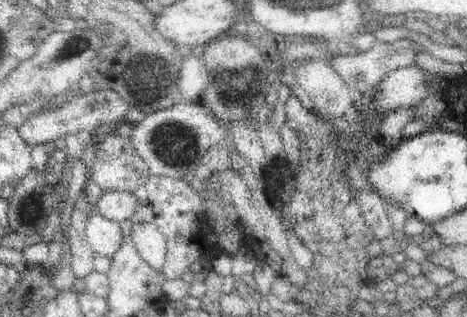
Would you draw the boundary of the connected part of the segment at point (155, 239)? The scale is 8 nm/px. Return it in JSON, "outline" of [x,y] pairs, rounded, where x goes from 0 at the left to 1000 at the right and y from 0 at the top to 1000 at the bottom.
{"outline":[[[321,703],[283,713],[281,744],[298,808],[330,855],[343,855],[355,823],[355,744]]]}

